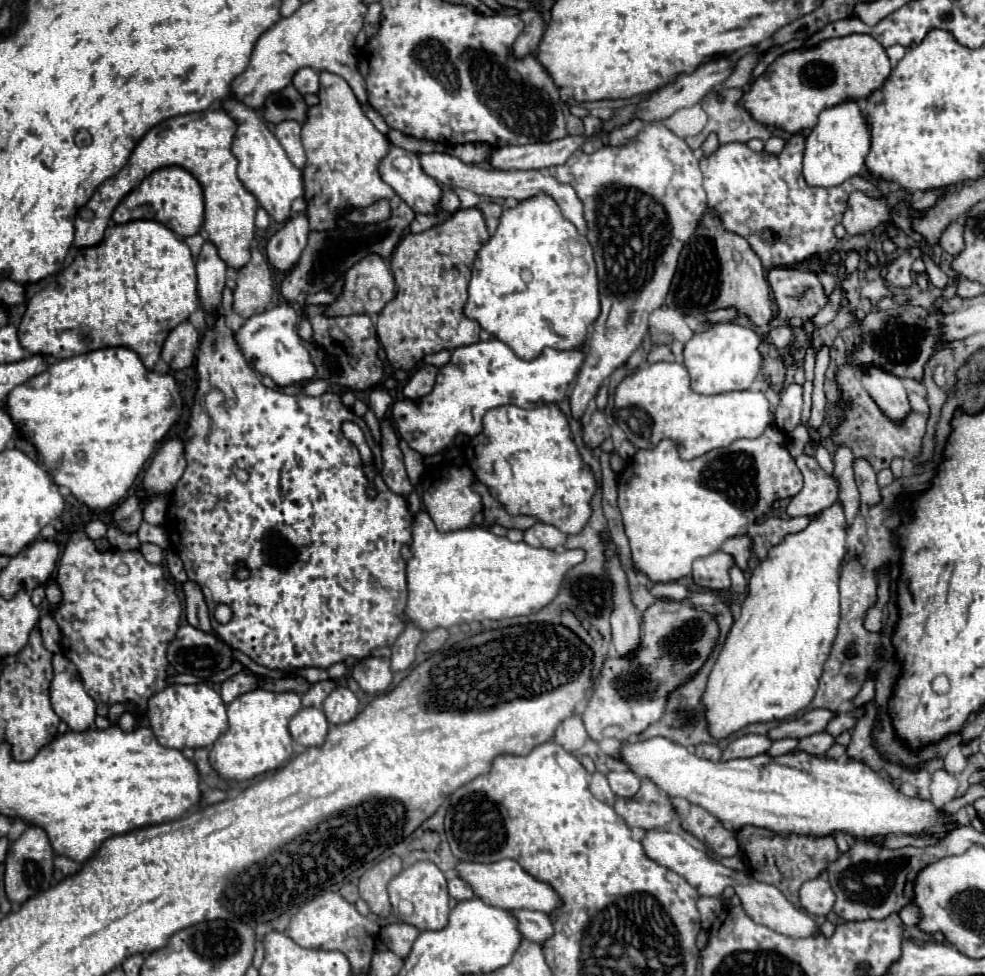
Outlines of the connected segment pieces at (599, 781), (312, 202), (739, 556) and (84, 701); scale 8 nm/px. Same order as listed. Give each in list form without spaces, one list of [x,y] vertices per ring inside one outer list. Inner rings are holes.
[[[594,773],[592,775],[592,779],[590,779],[590,791],[592,791],[592,795],[598,801],[602,801],[606,805],[614,805],[614,801],[616,801],[616,795],[612,793],[612,789],[608,785],[606,775],[602,775],[602,773]]]
[[[322,71],[318,97],[320,103],[310,107],[308,121],[302,127],[302,145],[308,155],[304,167],[304,197],[310,227],[314,231],[330,231],[348,207],[368,207],[368,203],[392,199],[396,193],[378,173],[378,163],[386,157],[390,141],[364,115],[350,85],[342,77]]]
[[[734,535],[732,539],[726,539],[726,541],[724,541],[722,551],[734,555],[736,565],[738,565],[742,571],[746,571],[748,559],[750,559],[750,553],[752,553],[752,539],[750,539],[748,535]]]
[[[56,653],[52,657],[52,667],[54,679],[50,685],[50,699],[56,715],[72,731],[86,731],[90,725],[94,725],[94,699],[84,691],[74,663],[68,661],[62,653]]]

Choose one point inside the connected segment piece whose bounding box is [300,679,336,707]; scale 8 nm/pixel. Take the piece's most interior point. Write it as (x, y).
(318, 692)

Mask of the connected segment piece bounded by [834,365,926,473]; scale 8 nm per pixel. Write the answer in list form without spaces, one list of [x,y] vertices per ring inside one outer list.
[[[844,365],[838,375],[836,383],[842,387],[842,405],[850,403],[852,407],[844,413],[844,421],[840,423],[838,431],[834,433],[836,445],[846,445],[852,449],[856,457],[866,459],[872,469],[878,473],[882,469],[888,469],[894,457],[900,459],[914,459],[922,451],[922,437],[926,433],[926,417],[920,413],[910,413],[900,425],[894,425],[872,401],[872,397],[864,391],[860,383],[860,375],[852,365]]]

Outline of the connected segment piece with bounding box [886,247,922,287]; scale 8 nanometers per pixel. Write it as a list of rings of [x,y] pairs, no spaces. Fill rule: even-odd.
[[[910,247],[900,251],[900,255],[892,261],[892,265],[888,265],[888,283],[896,285],[896,287],[910,287],[912,285],[912,263],[916,257],[920,257],[922,251],[920,247]]]

